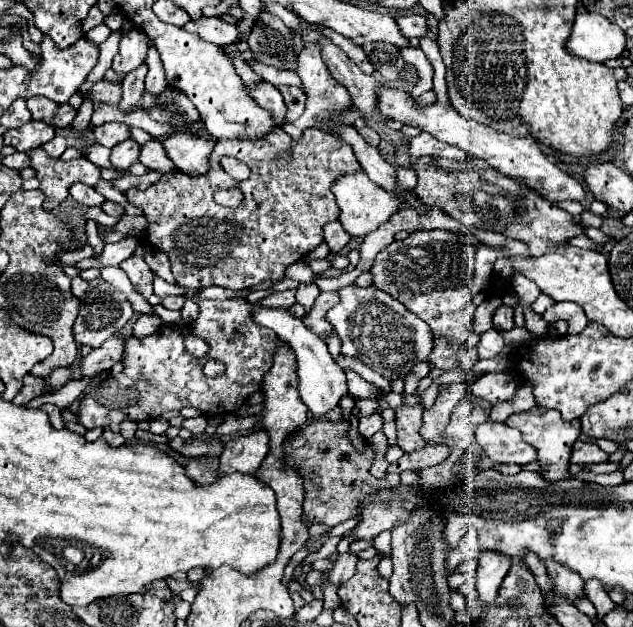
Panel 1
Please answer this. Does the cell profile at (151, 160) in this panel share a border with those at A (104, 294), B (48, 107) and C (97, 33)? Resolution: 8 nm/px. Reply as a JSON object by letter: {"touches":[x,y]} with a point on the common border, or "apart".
{"A":"apart","B":"apart","C":"apart"}

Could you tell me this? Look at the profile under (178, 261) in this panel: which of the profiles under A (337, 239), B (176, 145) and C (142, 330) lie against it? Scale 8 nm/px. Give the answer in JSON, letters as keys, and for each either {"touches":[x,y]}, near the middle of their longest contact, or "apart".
{"A":{"touches":[324,225]},"B":{"touches":[200,173]},"C":"apart"}

